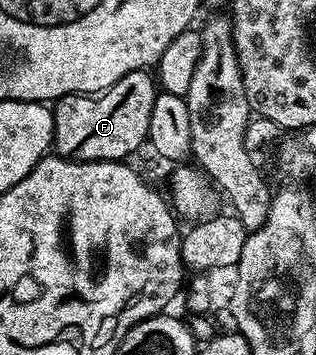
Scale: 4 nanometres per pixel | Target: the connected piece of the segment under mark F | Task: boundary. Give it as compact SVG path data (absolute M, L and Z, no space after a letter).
M146 70L130 71L121 81L96 95L64 95L54 104L54 154L64 159L97 161L126 160L148 142L150 110L157 94L157 83Z

